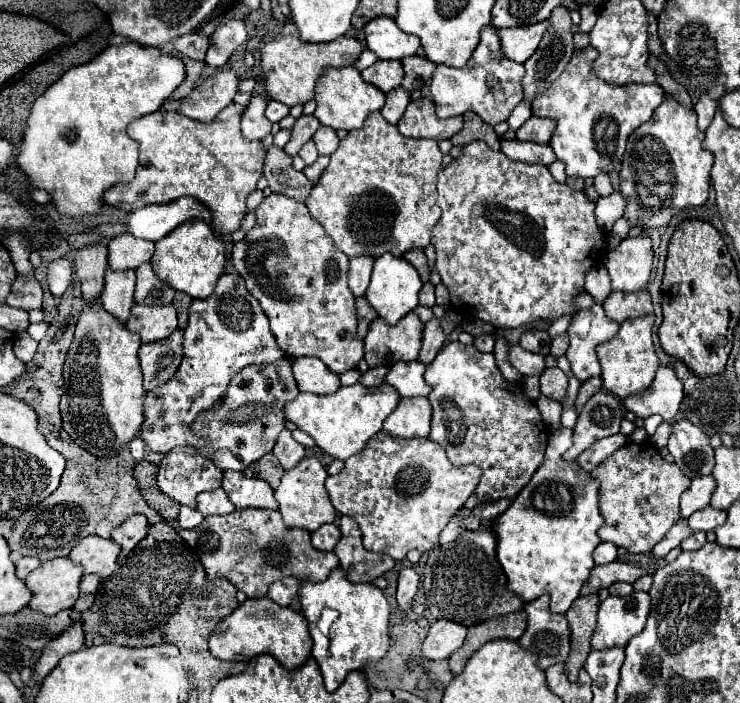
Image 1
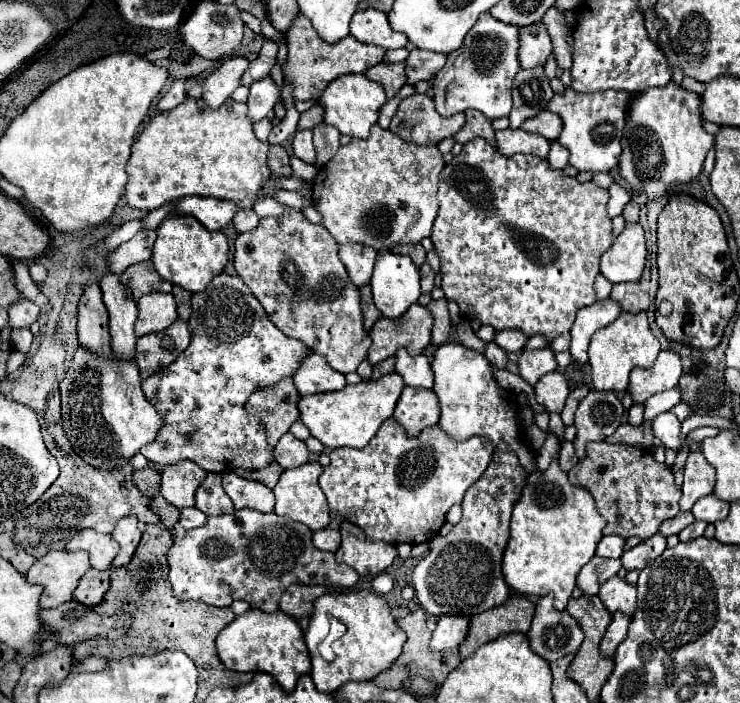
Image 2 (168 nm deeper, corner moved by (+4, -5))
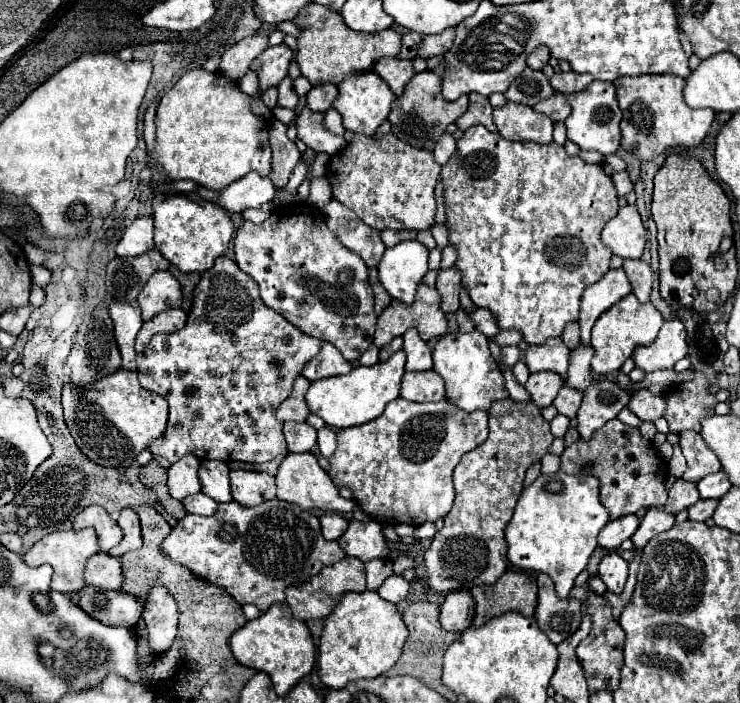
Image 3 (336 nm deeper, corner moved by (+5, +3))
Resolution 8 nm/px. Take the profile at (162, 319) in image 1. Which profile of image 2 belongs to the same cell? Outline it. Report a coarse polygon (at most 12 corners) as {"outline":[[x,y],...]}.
{"outline":[[149,292],[139,302],[137,336],[177,320],[173,294]]}

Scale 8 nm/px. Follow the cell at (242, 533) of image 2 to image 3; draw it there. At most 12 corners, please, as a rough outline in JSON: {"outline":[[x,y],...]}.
{"outline":[[282,500],[186,514],[162,552],[262,612],[346,554]]}

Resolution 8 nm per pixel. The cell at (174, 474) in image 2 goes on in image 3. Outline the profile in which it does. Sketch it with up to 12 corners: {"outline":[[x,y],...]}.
{"outline":[[194,454],[182,456],[168,468],[172,498],[184,500],[200,492]]}

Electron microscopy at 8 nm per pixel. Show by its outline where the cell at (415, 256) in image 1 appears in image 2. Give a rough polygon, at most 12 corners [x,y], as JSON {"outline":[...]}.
{"outline":[[399,244],[393,254],[407,254],[417,266],[427,254],[421,244]]}

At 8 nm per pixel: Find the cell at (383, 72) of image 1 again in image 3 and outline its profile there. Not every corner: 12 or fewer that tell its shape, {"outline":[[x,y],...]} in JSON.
{"outline":[[380,58],[372,68],[396,96],[414,76],[412,60]]}

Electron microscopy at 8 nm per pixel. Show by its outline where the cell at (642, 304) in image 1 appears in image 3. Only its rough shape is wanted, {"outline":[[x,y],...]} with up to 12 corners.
{"outline":[[626,260],[622,268],[632,294],[648,302],[654,280],[642,260]]}

